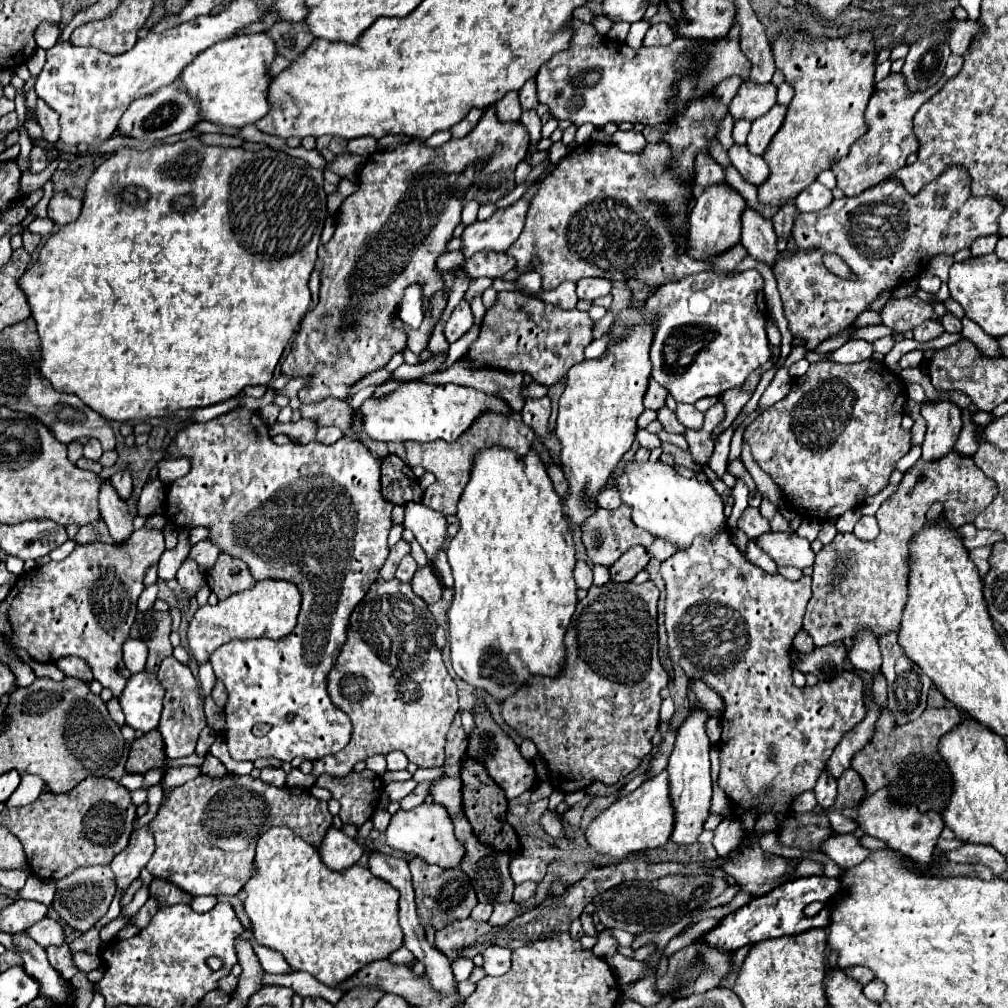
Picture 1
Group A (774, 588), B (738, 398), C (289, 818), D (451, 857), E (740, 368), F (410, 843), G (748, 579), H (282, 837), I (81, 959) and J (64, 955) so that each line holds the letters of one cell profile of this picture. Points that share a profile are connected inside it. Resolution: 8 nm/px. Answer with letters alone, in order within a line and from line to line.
A G
B
C
D F
E
H
I
J

